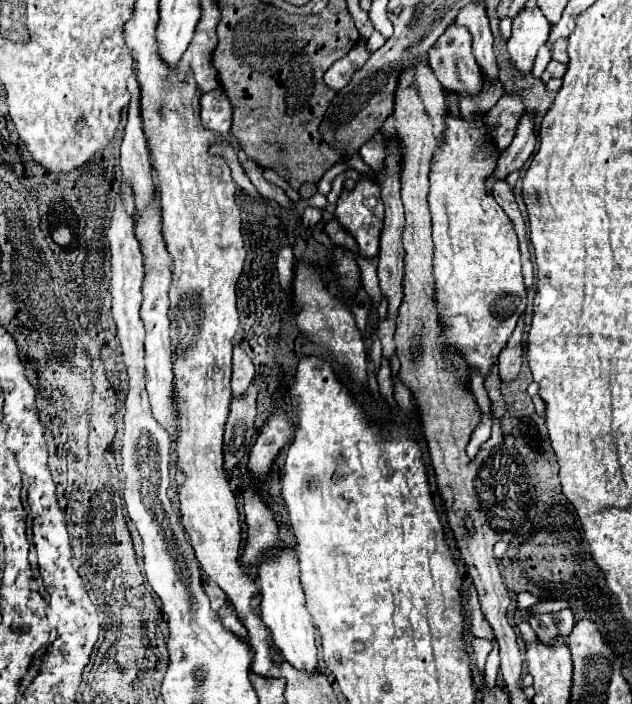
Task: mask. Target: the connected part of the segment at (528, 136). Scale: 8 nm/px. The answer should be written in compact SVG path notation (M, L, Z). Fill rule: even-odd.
M523 115L519 125L517 125L517 131L515 131L515 139L513 143L501 153L499 157L499 163L497 163L497 169L493 173L493 177L487 181L487 187L491 189L493 183L499 179L499 177L507 177L509 173L517 171L523 167L523 163L533 155L535 151L535 143L537 143L537 137L535 137L535 119L533 115Z

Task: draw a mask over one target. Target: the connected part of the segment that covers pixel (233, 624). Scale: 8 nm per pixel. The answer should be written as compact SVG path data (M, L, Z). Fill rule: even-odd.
M225 605L225 607L219 611L219 617L221 617L221 623L223 623L227 629L231 629L235 635L239 635L239 637L243 637L243 639L247 641L247 631L245 631L243 623L237 619L235 609L233 609L231 605Z

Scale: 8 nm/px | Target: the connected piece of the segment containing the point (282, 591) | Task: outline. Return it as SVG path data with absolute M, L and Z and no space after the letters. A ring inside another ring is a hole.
M281 549L271 557L263 557L257 565L261 587L261 617L271 629L275 645L283 657L297 669L317 669L317 645L315 625L305 605L305 593L299 579L299 559L293 549Z

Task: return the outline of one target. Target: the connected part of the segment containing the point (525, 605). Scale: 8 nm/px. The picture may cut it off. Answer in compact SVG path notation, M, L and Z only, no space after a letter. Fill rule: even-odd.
M523 591L523 593L517 595L517 607L519 607L519 609L529 609L529 607L533 607L535 603L539 603L539 601L543 601L543 599L545 599L545 597L535 597L535 595Z

